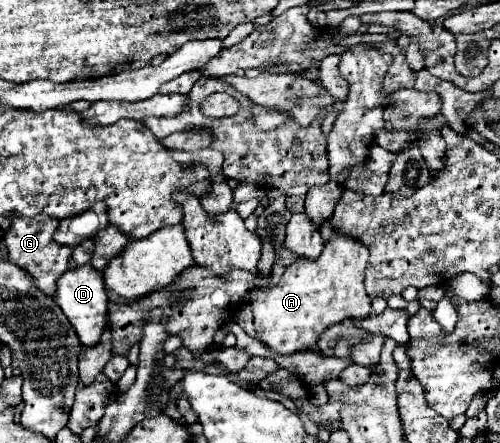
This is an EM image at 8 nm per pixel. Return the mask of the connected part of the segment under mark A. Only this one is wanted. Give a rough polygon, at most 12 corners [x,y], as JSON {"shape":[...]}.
{"shape":[[334,231],[318,259],[252,289],[256,337],[276,353],[370,315],[368,249]]}

